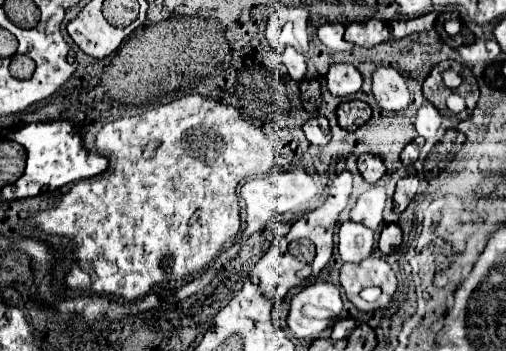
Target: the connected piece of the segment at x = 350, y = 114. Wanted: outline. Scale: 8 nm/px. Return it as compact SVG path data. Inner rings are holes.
M358 99L346 101L346 103L342 103L338 107L338 123L348 133L352 133L358 127L362 127L370 119L370 115L372 115L370 105L364 103L364 101L358 101Z

